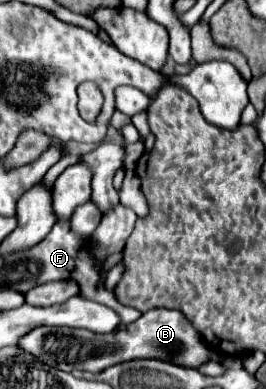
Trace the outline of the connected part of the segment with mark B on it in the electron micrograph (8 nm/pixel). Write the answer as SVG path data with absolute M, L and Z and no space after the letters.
M151 309L143 313L139 321L131 325L119 325L111 333L93 333L89 329L71 329L71 327L39 327L27 333L19 341L19 347L55 369L61 371L81 369L91 373L99 373L111 365L129 359L155 357L161 361L171 361L175 365L199 367L211 357L201 335L193 329L193 325L185 319L185 315L175 309Z

